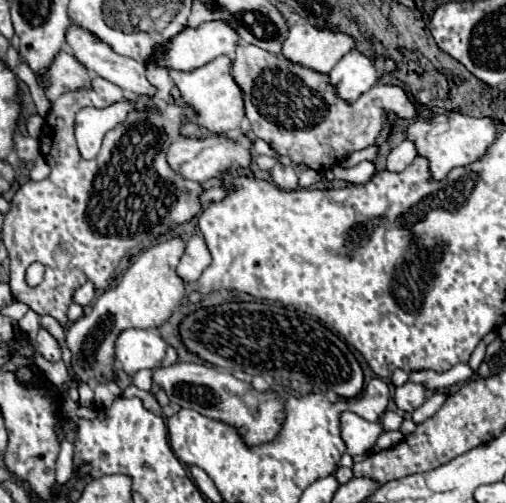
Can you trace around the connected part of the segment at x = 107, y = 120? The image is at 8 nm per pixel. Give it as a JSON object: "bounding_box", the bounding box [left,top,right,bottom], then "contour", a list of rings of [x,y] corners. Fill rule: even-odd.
{"bounding_box":[75,97,149,159],"contour":[[[139,97],[135,103],[115,103],[105,109],[85,107],[79,111],[75,123],[75,137],[79,143],[79,153],[85,159],[95,159],[101,147],[101,141],[109,129],[123,123],[127,111],[131,109],[145,109],[149,97]]]}

